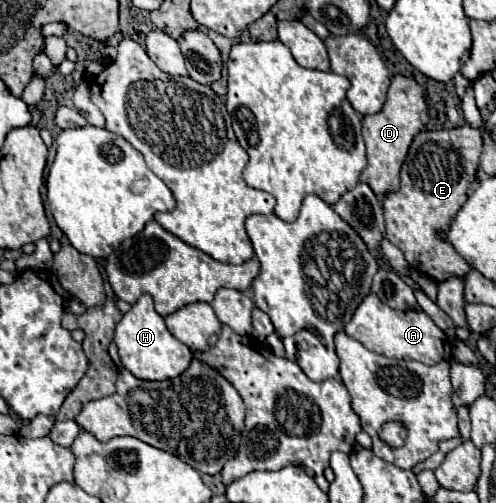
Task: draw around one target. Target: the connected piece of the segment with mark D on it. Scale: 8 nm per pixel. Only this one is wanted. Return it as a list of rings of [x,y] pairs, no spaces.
[[[394,74],[388,88],[388,98],[380,112],[362,118],[362,136],[366,142],[368,166],[360,172],[360,180],[366,182],[376,194],[396,192],[400,188],[400,166],[406,160],[408,148],[414,136],[430,122],[430,104],[426,100],[426,90],[412,76]]]

